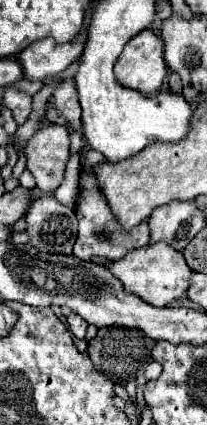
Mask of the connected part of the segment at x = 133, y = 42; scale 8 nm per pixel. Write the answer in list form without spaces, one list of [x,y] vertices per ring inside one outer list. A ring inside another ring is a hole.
[[[143,29],[125,45],[115,61],[115,77],[121,87],[139,91],[143,95],[155,93],[167,75],[163,59],[163,41],[151,31]]]

